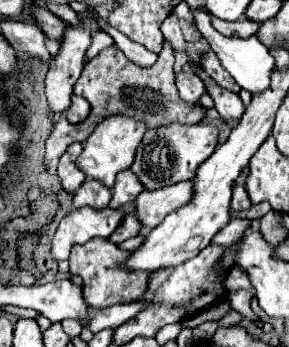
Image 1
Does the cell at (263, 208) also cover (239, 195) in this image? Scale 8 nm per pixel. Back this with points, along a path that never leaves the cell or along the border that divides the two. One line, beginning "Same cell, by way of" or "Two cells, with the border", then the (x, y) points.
Two cells, with the border (230, 209), (233, 209), (235, 212), (242, 212), (245, 210), (249, 210), (249, 208), (251, 208), (252, 205)

